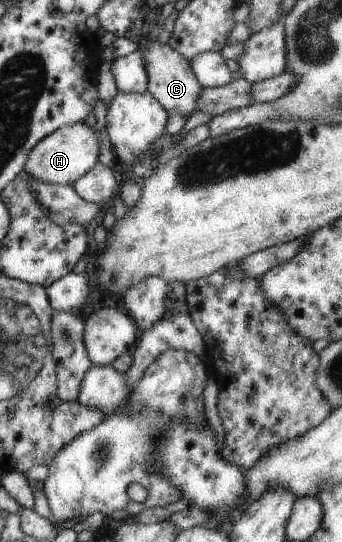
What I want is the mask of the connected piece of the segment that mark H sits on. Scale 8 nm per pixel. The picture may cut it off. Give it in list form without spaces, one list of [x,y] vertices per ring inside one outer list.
[[[83,122],[60,126],[36,142],[27,154],[22,168],[32,179],[49,184],[70,185],[97,162],[98,135],[93,127],[88,127]]]

